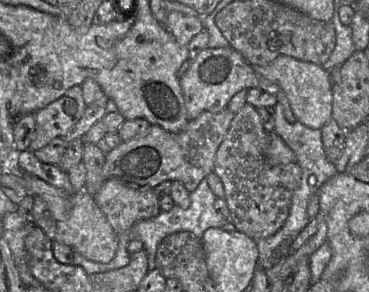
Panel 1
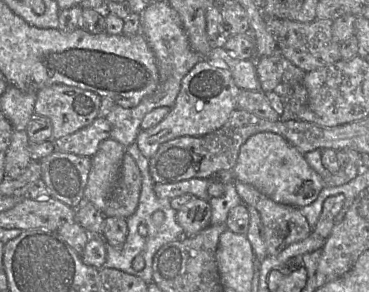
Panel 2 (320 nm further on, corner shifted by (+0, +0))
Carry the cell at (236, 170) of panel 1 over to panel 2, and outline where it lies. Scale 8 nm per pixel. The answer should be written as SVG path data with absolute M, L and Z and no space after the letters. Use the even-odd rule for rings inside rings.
M237 179L233 183L242 203L254 207L260 214L267 255L277 256L289 245L306 239L313 232L300 208L277 203L252 185Z

